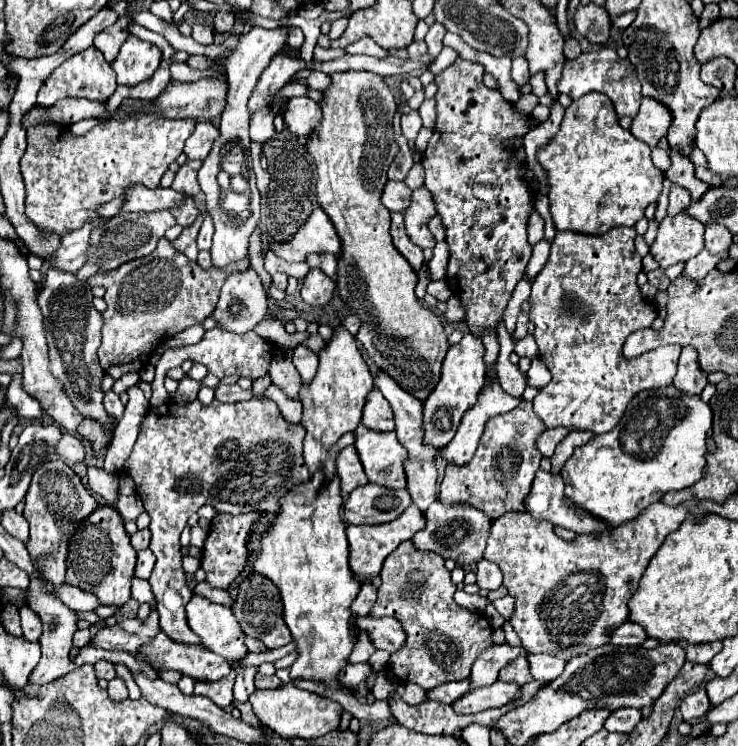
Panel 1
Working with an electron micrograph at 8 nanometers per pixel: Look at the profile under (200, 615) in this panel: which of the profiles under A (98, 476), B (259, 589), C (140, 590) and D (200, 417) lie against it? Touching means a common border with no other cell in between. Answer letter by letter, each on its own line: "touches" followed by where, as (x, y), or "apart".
A: apart
B: touches (238, 622)
C: apart
D: touches (187, 621)

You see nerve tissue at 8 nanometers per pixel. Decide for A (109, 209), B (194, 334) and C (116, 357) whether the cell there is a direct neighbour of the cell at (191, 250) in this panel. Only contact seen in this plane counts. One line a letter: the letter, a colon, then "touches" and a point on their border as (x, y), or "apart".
A: apart
B: apart
C: touches (182, 252)

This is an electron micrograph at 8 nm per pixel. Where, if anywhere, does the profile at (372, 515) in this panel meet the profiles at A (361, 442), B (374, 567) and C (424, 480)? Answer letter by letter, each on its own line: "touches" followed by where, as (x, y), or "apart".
A: touches (385, 486)
B: touches (382, 523)
C: touches (409, 495)

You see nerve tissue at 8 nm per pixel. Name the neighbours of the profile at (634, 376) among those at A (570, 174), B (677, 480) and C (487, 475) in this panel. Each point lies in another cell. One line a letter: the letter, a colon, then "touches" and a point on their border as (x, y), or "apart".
A: touches (594, 233)
B: touches (629, 402)
C: touches (537, 416)

